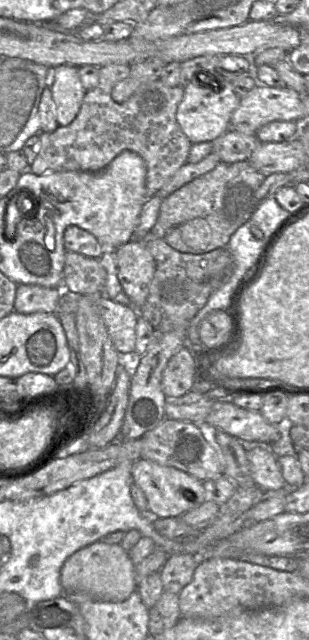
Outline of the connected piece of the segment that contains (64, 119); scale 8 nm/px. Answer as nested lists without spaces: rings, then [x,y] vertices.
[[[59,65],[50,69],[50,87],[57,123],[66,126],[79,112],[86,90],[80,81],[78,67]]]

